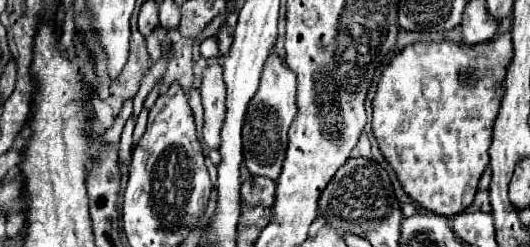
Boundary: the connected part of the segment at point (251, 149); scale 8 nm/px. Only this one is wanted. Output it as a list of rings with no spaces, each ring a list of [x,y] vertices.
[[[273,48],[269,60],[265,62],[265,68],[261,70],[261,84],[253,100],[249,102],[245,124],[243,124],[243,158],[249,172],[255,176],[267,176],[271,180],[277,180],[277,176],[281,174],[285,148],[289,142],[287,130],[297,114],[295,78],[297,76],[287,68],[287,64],[277,56]]]

